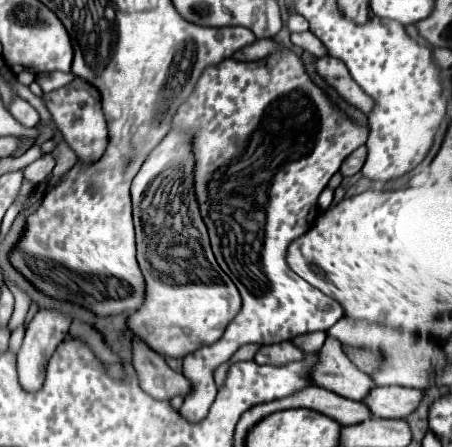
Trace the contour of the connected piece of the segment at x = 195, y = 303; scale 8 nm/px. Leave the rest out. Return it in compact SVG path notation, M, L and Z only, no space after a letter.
M169 131L167 137L151 151L141 171L133 179L133 223L137 237L137 263L145 277L145 303L127 317L127 331L145 339L163 357L183 359L199 347L221 339L227 323L241 309L241 297L233 281L215 263L207 227L201 219L193 191L193 147L185 131Z

